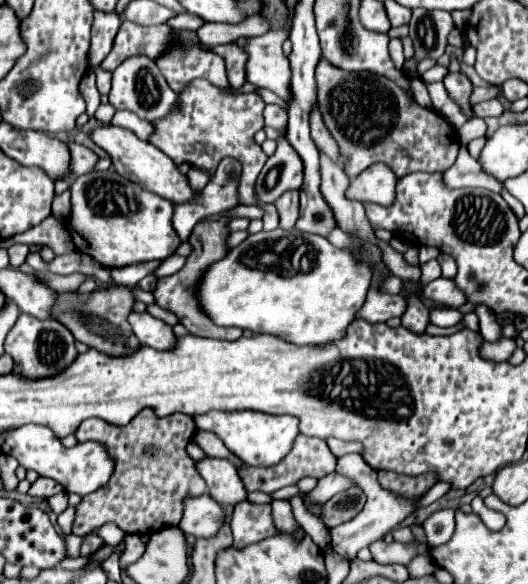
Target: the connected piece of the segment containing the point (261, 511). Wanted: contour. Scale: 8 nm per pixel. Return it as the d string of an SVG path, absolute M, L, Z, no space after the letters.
M243 500L233 510L231 528L233 528L235 548L243 548L251 542L259 542L263 538L275 536L277 528L273 524L271 504L251 504Z

